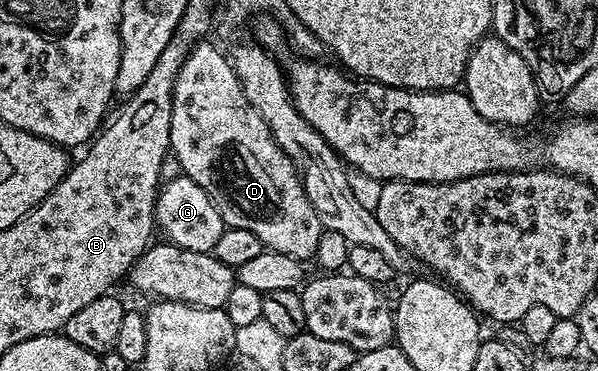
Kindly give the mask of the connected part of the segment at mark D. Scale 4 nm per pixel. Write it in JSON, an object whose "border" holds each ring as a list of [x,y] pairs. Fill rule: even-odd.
{"border":[[[205,40],[193,49],[180,75],[180,80],[176,83],[176,97],[172,107],[172,127],[170,128],[171,153],[174,155],[174,162],[176,158],[177,164],[184,169],[181,170],[183,177],[194,180],[194,184],[201,186],[212,197],[212,202],[220,209],[220,215],[225,227],[246,228],[246,232],[254,232],[254,236],[258,236],[258,240],[262,240],[264,247],[276,250],[279,254],[285,254],[291,258],[299,258],[301,260],[315,259],[322,227],[318,212],[314,212],[314,208],[306,196],[304,185],[300,179],[300,173],[297,172],[296,165],[292,163],[290,156],[286,156],[286,152],[282,152],[282,148],[278,148],[270,128],[266,128],[266,120],[262,120],[262,116],[256,111],[254,104],[250,104],[250,100],[246,100],[246,92],[242,92],[242,84],[234,72],[229,55],[225,51],[223,54],[218,47],[211,46],[210,43],[211,41]]]}

